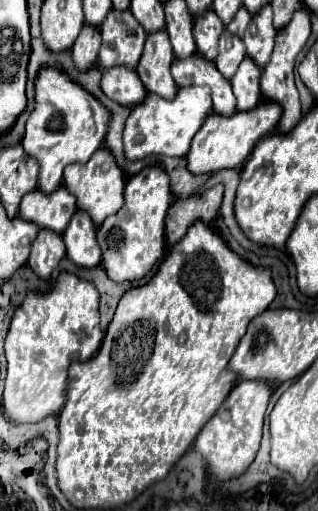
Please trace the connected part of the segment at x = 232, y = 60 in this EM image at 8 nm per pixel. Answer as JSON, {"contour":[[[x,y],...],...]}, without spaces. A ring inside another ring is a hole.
{"contour":[[[227,29],[223,31],[221,39],[219,39],[219,55],[215,59],[215,65],[219,69],[219,73],[225,79],[231,79],[239,67],[239,63],[245,59],[245,47],[243,47],[243,39],[237,35],[231,35]]]}

